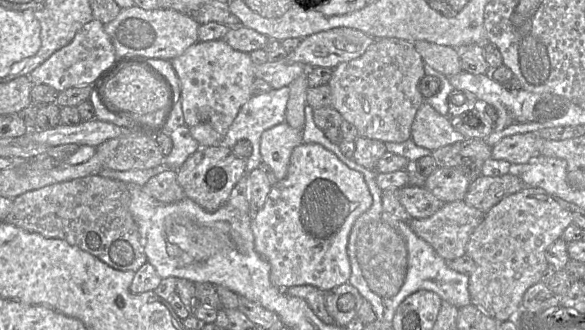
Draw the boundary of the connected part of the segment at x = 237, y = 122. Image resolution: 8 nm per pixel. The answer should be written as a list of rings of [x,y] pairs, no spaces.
[[[289,86],[272,89],[268,93],[253,95],[244,104],[220,145],[233,148],[239,140],[248,140],[252,154],[246,160],[246,173],[259,168],[262,157],[260,140],[264,131],[285,122],[285,111],[289,99]]]

